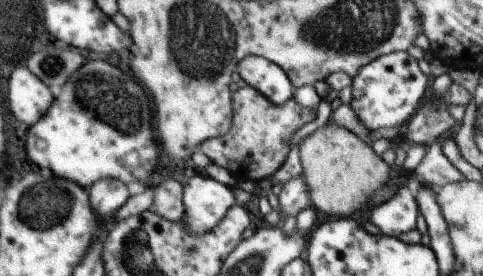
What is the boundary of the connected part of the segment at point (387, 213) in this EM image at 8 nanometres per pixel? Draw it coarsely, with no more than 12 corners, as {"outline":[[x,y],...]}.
{"outline":[[413,187],[369,207],[368,221],[384,236],[398,238],[416,228]]}

